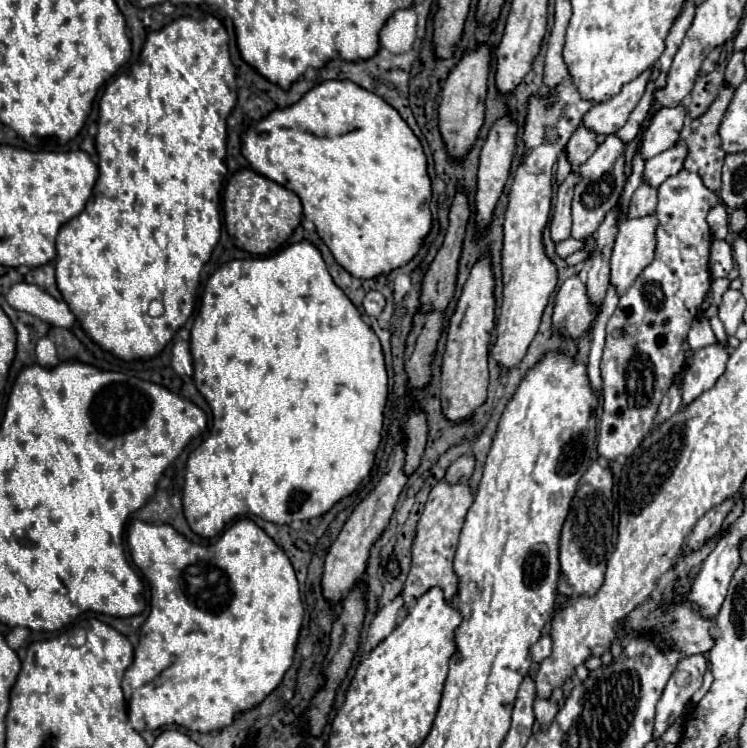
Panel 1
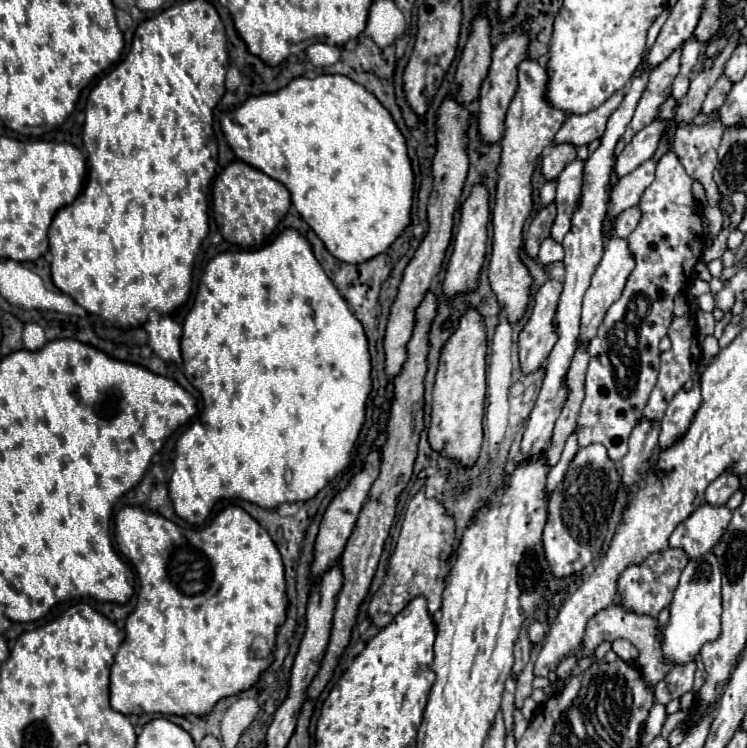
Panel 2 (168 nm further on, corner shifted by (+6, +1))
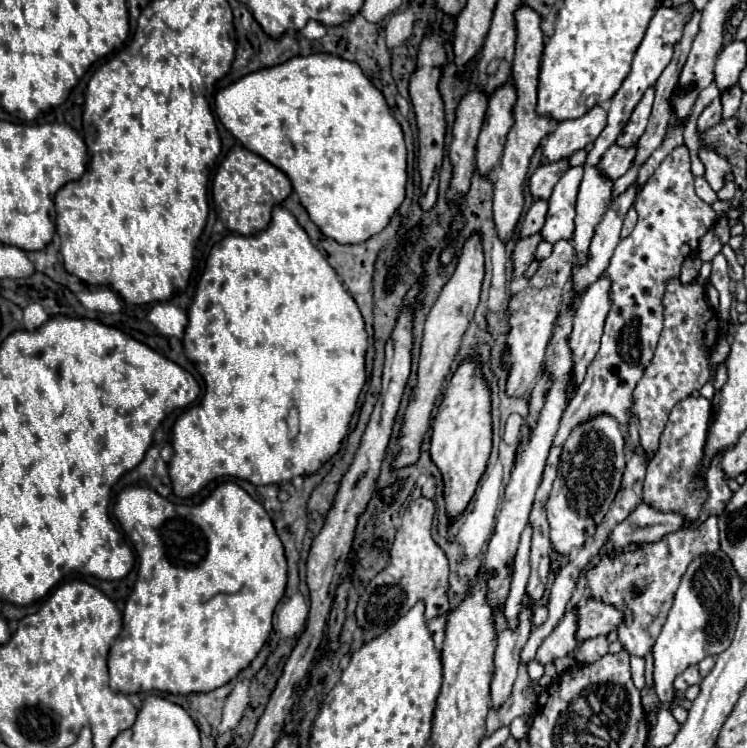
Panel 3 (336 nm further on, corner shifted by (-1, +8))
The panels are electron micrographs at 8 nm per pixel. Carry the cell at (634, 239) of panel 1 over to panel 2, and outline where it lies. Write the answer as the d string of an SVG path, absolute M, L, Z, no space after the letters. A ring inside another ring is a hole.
M617 236L607 238L607 240L605 240L603 258L601 258L597 270L593 272L591 284L589 284L589 288L587 288L587 292L585 292L585 300L583 300L581 334L579 334L583 340L589 342L589 340L595 336L595 332L597 332L597 328L599 328L599 324L601 324L605 312L607 312L607 308L621 296L621 292L623 292L623 288L625 288L625 282L627 282L629 274L633 272L633 266L635 266L635 262L633 262L633 254L631 254L631 250L629 250L629 242L627 242L625 238L617 238Z

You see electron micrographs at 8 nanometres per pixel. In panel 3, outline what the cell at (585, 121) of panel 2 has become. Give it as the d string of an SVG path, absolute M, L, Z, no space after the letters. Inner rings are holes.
M600 105L592 107L586 115L578 119L562 121L556 125L554 133L546 137L542 157L546 159L546 163L568 159L576 151L584 149L588 143L594 143L604 127L606 127L606 111Z

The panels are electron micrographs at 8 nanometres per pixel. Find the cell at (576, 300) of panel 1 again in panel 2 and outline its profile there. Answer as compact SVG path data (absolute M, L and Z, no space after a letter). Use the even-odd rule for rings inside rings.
M551 278L535 294L529 322L519 336L519 360L525 374L543 366L551 354L553 342L557 342L557 322L553 322L553 318L557 318L561 286L563 284L559 280Z

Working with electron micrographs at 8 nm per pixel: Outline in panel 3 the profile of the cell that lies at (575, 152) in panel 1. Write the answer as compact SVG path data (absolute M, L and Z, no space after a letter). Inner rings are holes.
M568 159L558 161L558 163L542 163L534 175L530 177L530 193L532 199L548 199L554 185L562 177L562 173L568 169Z

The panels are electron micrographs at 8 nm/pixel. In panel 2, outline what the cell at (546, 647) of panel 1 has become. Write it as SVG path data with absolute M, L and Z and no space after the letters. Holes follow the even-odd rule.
M531 622L527 628L527 636L529 636L531 644L541 644L545 638L545 626L539 622Z

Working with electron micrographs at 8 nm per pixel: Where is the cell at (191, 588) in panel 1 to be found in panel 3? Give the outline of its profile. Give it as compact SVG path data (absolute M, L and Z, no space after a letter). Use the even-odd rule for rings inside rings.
M232 481L220 483L202 503L198 505L174 505L168 499L160 497L154 489L150 487L128 487L124 489L114 503L114 515L120 521L122 529L128 535L136 533L136 527L144 527L144 529L154 529L154 531L166 531L164 541L160 541L160 535L152 533L148 537L148 543L144 543L144 539L134 539L136 543L136 551L140 557L140 567L138 567L138 579L134 583L132 593L126 599L126 607L124 607L124 623L122 623L122 631L116 637L114 645L108 651L108 671L110 671L110 687L114 691L120 693L138 693L138 691L168 691L168 693L180 693L180 695L188 695L190 691L210 691L216 687L222 687L224 683L228 683L232 677L236 677L254 657L256 653L262 649L262 645L266 643L270 631L272 631L272 615L274 615L274 607L278 605L278 601L284 595L286 589L286 559L284 559L284 547L276 535L276 529L272 525L272 519L268 517L268 513L264 511L264 507L254 501L242 487L238 487Z

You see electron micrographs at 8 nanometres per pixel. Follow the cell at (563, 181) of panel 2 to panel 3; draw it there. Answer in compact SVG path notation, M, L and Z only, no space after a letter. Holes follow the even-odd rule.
M582 167L568 169L560 181L556 183L550 199L548 199L548 215L546 223L540 231L542 239L548 243L556 243L560 239L570 239L574 233L574 215L576 215L576 195L582 181Z

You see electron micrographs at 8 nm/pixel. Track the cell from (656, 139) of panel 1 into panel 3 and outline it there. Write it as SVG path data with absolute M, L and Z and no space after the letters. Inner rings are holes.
M612 145L612 147L608 147L608 151L600 157L600 163L598 163L596 167L598 167L598 171L600 171L606 179L614 181L614 179L618 179L620 175L624 175L624 173L630 169L630 165L632 165L632 161L634 161L634 155L636 155L636 147L624 149L624 147Z

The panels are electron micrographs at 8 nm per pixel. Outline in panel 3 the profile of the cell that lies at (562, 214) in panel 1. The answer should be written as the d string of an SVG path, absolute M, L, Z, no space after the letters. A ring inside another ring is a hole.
M530 235L516 243L512 253L512 279L518 279L526 271L526 267L534 261L534 251L540 241L542 241L540 235Z

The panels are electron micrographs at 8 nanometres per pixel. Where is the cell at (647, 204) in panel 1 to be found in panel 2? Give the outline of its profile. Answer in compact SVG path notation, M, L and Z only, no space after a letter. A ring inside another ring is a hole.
M631 206L629 210L623 210L623 212L617 216L617 220L615 220L615 236L627 238L627 236L635 230L635 226L637 226L639 220L641 220L641 210L639 210L639 206Z

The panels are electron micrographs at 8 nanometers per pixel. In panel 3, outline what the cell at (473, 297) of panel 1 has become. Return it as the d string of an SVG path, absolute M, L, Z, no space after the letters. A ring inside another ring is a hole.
M472 359L464 361L454 373L444 399L438 407L438 413L432 421L432 445L430 457L432 463L440 469L444 481L444 501L446 515L450 521L456 521L468 507L478 481L486 471L486 463L492 447L492 419L490 419L490 389L482 379L478 363Z

